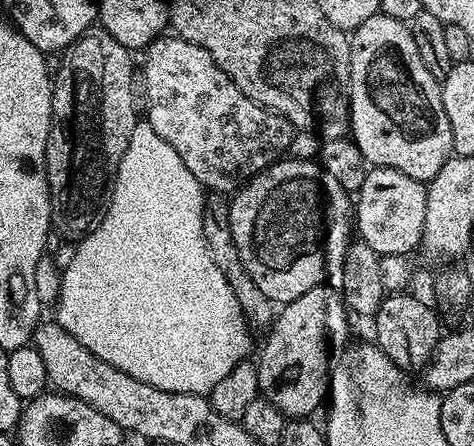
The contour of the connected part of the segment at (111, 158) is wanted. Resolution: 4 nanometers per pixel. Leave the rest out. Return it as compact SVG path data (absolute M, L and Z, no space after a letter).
M100 27L90 28L88 33L78 37L68 49L64 50L60 58L61 66L56 66L55 76L53 77L53 122L51 131L47 135L47 155L45 156L45 166L47 167L47 183L49 184L49 198L51 199L51 219L52 228L61 237L66 237L70 243L76 243L89 234L105 218L106 211L109 210L109 199L113 195L113 183L117 176L117 168L131 143L131 131L135 131L139 114L137 114L137 105L133 102L133 57L130 50L119 43L119 39L111 39L111 35L106 29Z

